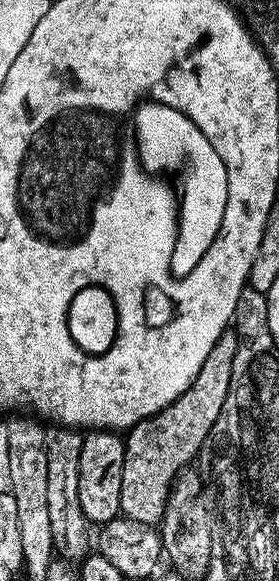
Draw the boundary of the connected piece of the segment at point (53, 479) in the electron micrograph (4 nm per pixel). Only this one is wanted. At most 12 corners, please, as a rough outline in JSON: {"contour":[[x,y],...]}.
{"contour":[[46,429],[49,526],[57,556],[92,549],[80,507],[83,434]]}

